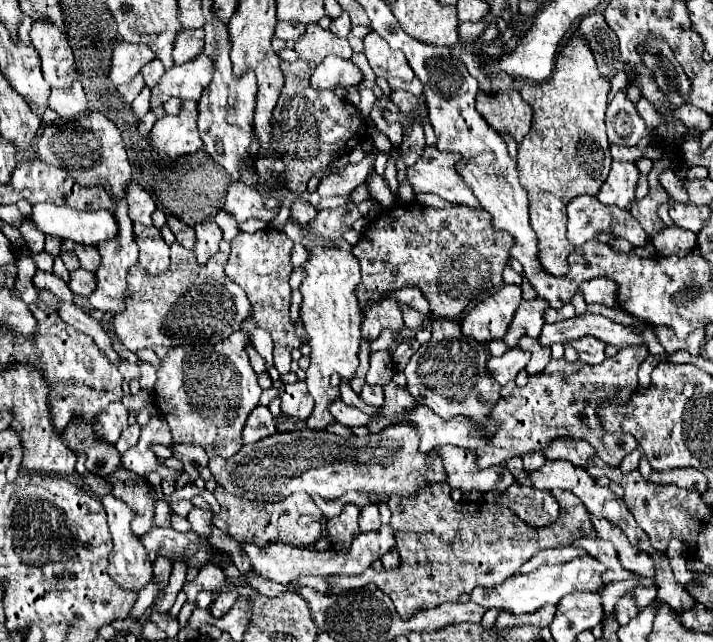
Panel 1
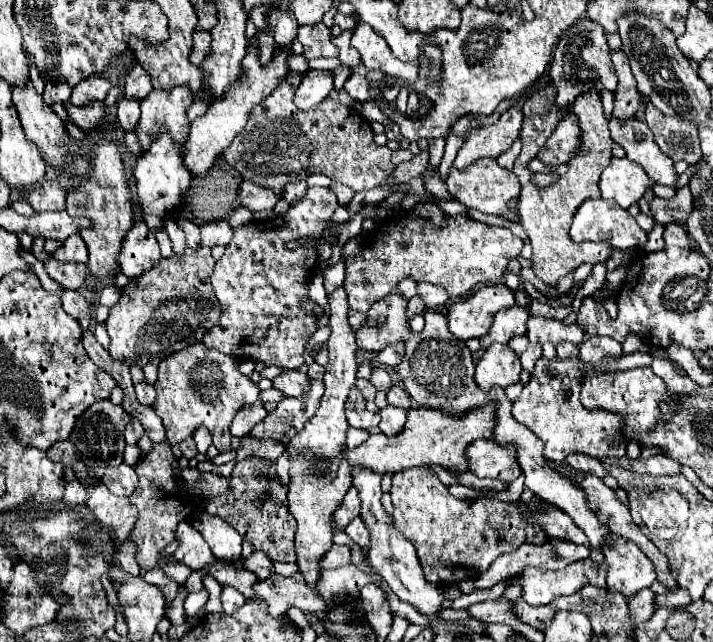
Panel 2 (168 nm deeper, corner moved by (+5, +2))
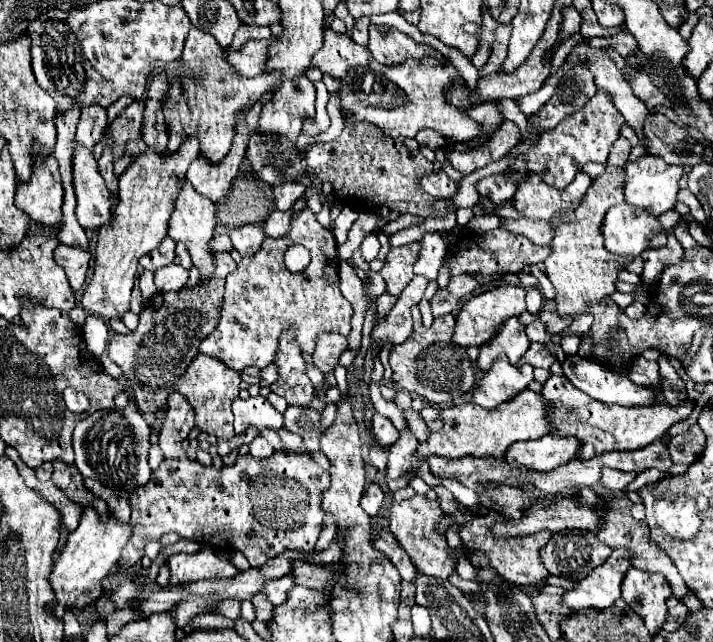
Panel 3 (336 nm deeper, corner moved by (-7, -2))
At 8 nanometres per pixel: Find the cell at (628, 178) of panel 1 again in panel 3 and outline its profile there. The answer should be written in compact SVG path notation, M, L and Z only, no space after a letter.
M642 155L640 159L626 165L626 203L644 207L646 211L652 211L652 215L662 215L664 211L674 209L676 195L678 195L678 181L684 175L684 169L680 165L668 165L664 159L654 155Z

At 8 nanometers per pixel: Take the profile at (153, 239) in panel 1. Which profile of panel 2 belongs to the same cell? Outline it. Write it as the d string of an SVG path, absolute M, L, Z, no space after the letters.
M136 221L124 239L124 251L120 251L120 269L126 277L140 277L160 261L160 247L144 221Z

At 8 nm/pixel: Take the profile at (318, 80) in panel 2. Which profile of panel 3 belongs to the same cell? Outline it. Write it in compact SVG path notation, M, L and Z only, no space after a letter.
M306 75L286 79L264 105L258 131L262 135L284 135L296 143L306 117L314 117L316 91Z

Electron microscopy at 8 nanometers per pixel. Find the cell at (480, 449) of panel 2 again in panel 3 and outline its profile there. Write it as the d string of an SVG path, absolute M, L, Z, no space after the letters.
M546 435L536 441L514 443L506 451L506 461L510 467L528 467L534 471L552 471L576 457L582 443L576 437L556 437Z

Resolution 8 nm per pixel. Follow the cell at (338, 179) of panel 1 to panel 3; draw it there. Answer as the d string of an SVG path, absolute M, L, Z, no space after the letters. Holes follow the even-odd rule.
M306 207L294 217L288 237L266 239L256 255L242 257L238 269L226 277L218 325L214 333L200 343L198 353L216 357L234 371L242 371L250 365L262 369L272 363L276 339L288 323L296 323L296 339L306 353L312 353L314 339L320 331L336 331L346 337L352 329L352 305L340 293L338 263L338 245L332 231L322 227L316 221L316 215ZM290 245L304 245L310 251L310 265L300 273L292 273L284 265L284 251Z

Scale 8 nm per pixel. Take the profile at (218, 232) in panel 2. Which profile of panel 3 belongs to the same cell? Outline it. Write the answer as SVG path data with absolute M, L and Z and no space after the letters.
M244 225L230 231L232 245L240 255L254 255L256 251L260 251L266 237L268 235L262 231L260 225Z

